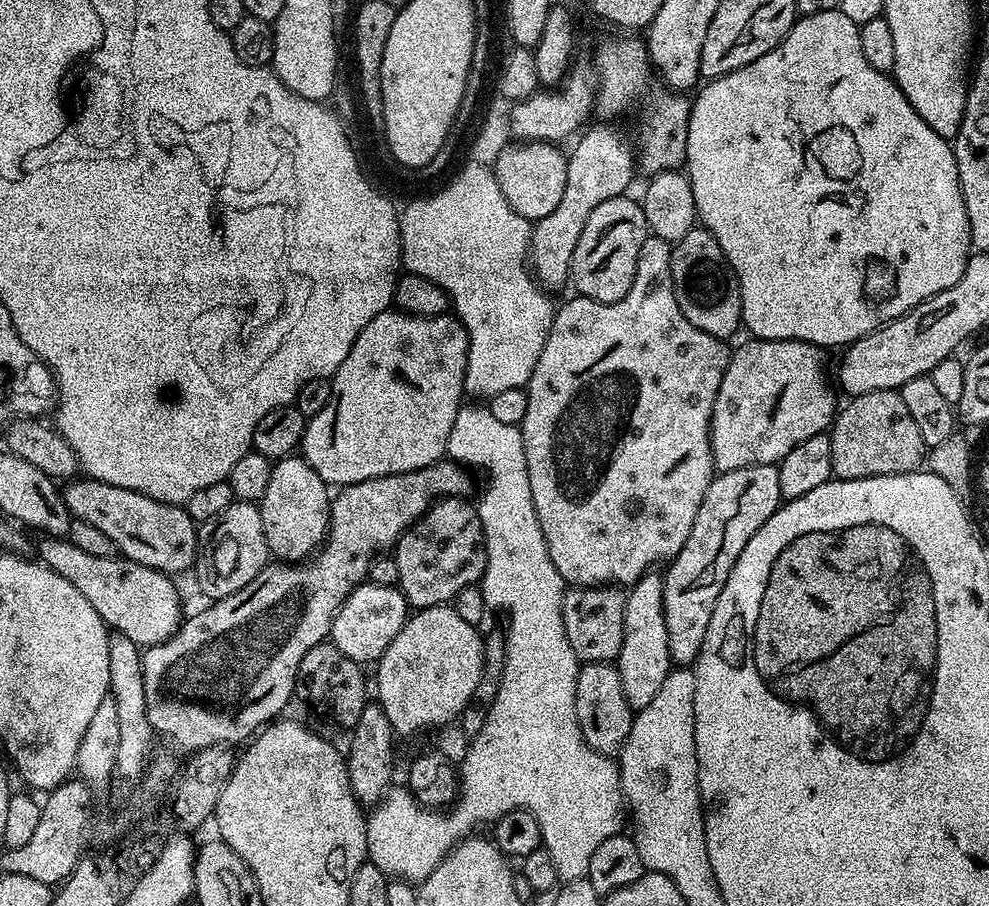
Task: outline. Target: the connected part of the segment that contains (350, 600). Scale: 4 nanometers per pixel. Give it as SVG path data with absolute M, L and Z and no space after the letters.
M357 584L356 588L344 599L342 606L332 619L331 643L346 654L346 658L357 662L364 660L379 661L380 655L387 650L390 642L402 630L404 621L410 615L410 605L399 587L388 584Z

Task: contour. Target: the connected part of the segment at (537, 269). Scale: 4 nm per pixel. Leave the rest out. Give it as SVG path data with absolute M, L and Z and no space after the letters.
M593 123L575 141L577 144L573 146L572 152L567 153L566 190L562 190L558 206L554 206L546 218L535 221L532 226L530 268L540 287L545 290L560 288L564 283L569 283L574 246L578 246L578 238L582 238L582 226L586 218L590 218L590 214L594 214L594 209L602 206L602 202L625 195L629 191L628 183L632 180L632 168L634 172L637 167L633 141L615 132L608 125L611 123L600 123L604 124Z

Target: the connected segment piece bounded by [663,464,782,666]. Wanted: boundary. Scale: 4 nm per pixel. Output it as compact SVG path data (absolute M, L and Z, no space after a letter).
M751 464L713 475L712 484L706 490L706 498L702 498L702 506L698 506L698 518L694 518L690 538L686 538L682 550L678 550L678 554L672 557L667 565L668 572L663 573L664 617L673 665L695 665L696 656L702 650L702 642L706 638L706 626L710 626L710 614L714 614L714 602L718 602L718 594L722 594L722 586L726 586L726 578L730 578L730 570L734 562L738 562L738 554L742 554L746 542L754 538L756 531L782 503L778 486L779 473L780 469L775 464Z

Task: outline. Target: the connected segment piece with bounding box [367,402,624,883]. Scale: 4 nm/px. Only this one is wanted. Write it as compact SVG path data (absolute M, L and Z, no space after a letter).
M468 403L461 406L454 418L447 455L469 469L481 468L488 472L480 504L475 505L484 531L484 574L478 581L478 587L489 609L501 608L508 615L504 667L498 680L500 689L480 734L471 739L463 755L458 797L453 806L445 810L429 810L404 786L385 792L383 800L371 809L367 817L368 860L379 866L389 878L409 882L425 880L462 839L477 829L476 826L495 823L513 809L523 808L534 810L540 822L541 843L553 859L558 882L568 883L587 875L591 855L606 838L617 835L621 829L624 803L620 769L611 757L603 756L589 746L578 726L576 679L582 664L570 646L570 638L566 638L566 626L562 622L566 582L550 558L544 531L534 510L522 434L517 425L498 422L483 403Z

